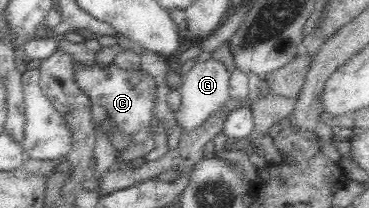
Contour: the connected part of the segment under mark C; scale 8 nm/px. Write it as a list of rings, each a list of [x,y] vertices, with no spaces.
[[[98,63],[94,66],[79,65],[79,85],[93,102],[95,135],[101,133],[109,137],[109,131],[114,129],[114,125],[129,137],[135,137],[141,130],[149,127],[155,116],[157,84],[156,79],[142,69],[127,70],[114,63],[105,67]]]

